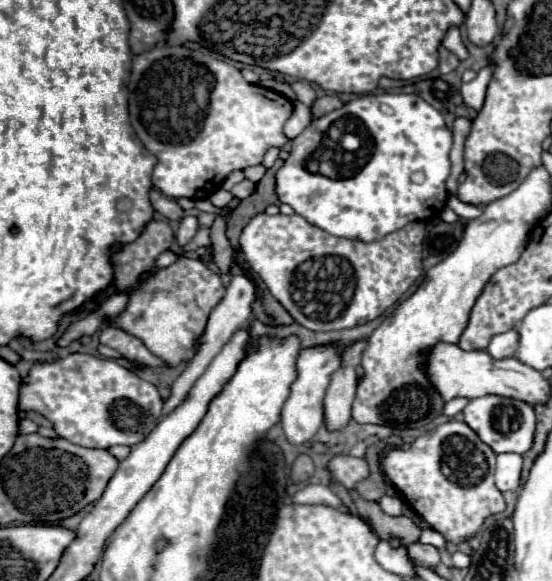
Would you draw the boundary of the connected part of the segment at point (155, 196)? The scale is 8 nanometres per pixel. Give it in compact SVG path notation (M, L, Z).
M152 189L152 191L150 191L150 203L152 203L152 207L154 207L160 215L164 215L166 219L182 219L182 217L184 217L182 207L180 207L174 199L162 195L158 189Z

